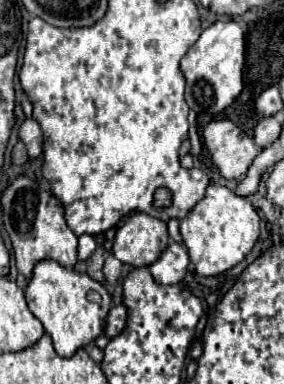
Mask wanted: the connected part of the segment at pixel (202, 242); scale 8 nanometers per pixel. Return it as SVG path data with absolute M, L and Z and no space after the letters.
M209 185L205 191L205 197L187 213L185 219L181 219L180 234L183 237L183 245L189 251L191 263L195 265L197 275L213 277L213 275L233 269L253 249L253 245L259 239L259 215L245 197L237 197L233 191L229 191L227 187L221 187L221 185Z

